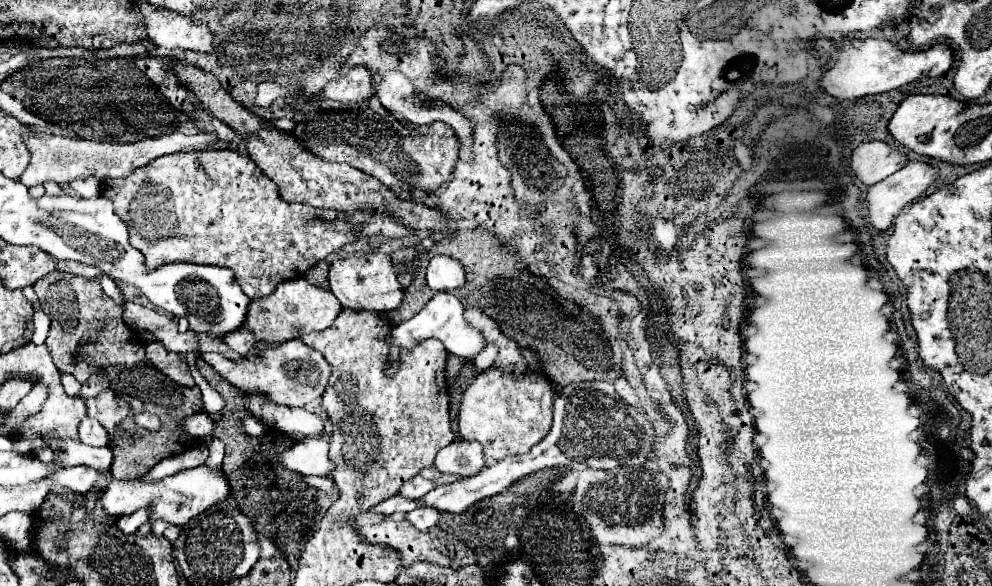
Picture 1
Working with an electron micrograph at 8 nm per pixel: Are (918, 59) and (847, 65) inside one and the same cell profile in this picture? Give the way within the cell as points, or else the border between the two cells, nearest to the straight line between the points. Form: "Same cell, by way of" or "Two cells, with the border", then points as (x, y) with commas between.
Same cell, by way of (872, 73)

